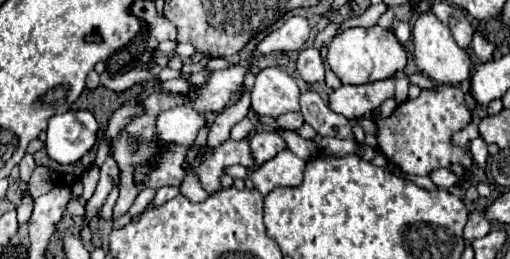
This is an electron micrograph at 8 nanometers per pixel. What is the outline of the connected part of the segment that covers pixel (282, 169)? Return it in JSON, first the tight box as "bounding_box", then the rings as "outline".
{"bounding_box":[252,149,304,195],"outline":[[[284,149],[252,173],[252,183],[262,195],[268,195],[276,187],[296,187],[302,183],[304,167],[304,159],[296,157],[290,149]]]}

